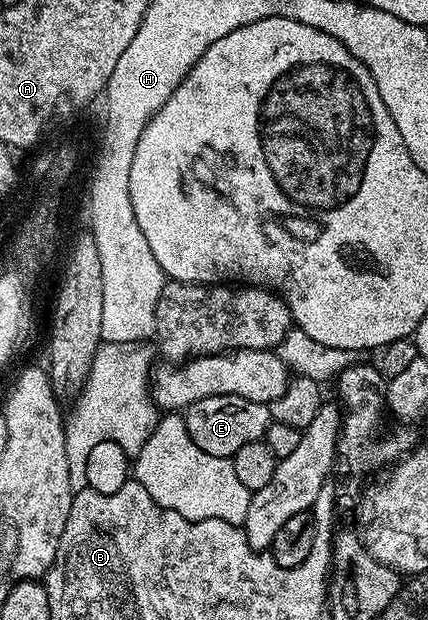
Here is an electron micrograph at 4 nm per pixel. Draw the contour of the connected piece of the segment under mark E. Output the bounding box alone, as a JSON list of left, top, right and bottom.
[184,396,272,460]

